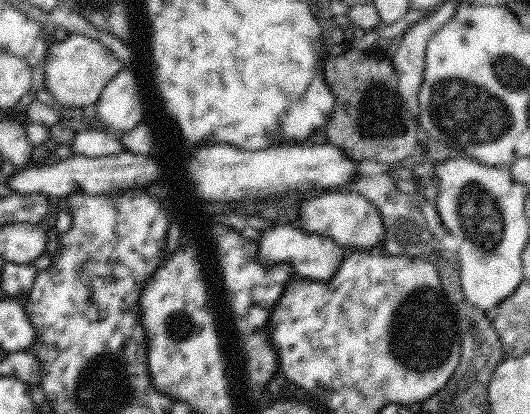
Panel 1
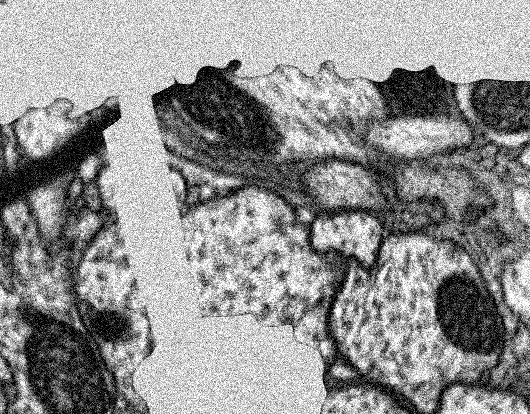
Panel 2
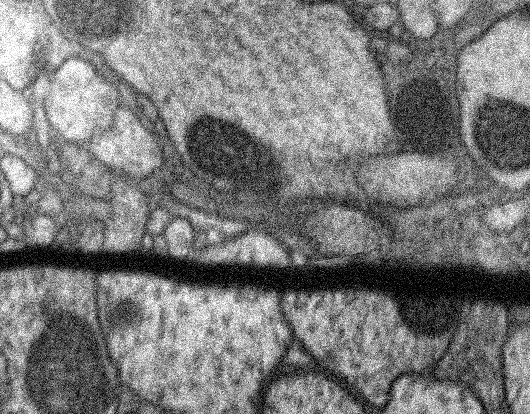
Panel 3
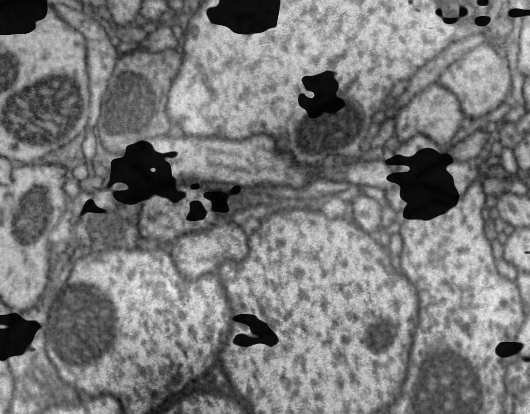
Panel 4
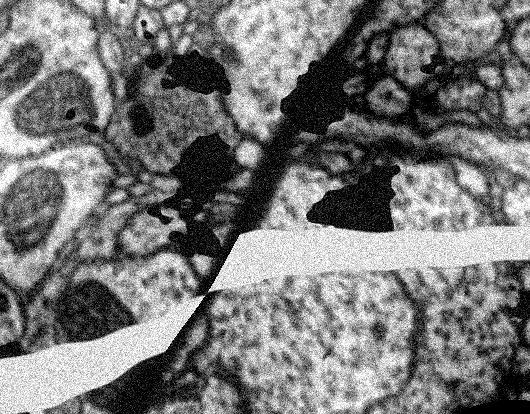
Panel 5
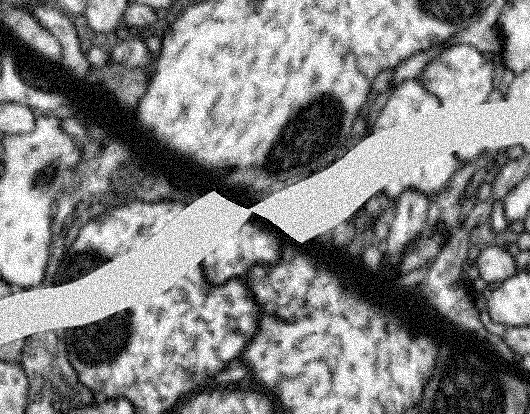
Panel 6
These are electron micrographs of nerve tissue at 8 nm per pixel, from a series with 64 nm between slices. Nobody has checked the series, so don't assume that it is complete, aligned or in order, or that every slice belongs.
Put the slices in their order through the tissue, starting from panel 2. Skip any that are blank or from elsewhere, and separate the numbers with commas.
2, 3, 6, 4, 1, 5

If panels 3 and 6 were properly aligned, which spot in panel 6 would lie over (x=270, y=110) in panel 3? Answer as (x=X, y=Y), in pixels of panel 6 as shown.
(x=257, y=110)

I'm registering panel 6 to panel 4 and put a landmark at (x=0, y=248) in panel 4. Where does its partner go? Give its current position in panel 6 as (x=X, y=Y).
(x=8, y=212)

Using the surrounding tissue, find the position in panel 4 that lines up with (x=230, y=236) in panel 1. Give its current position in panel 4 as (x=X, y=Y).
(x=265, y=227)

